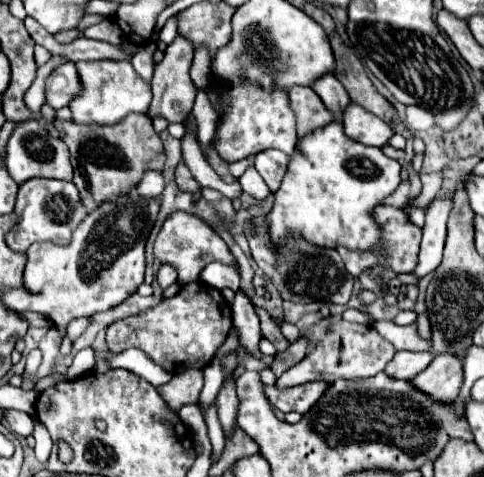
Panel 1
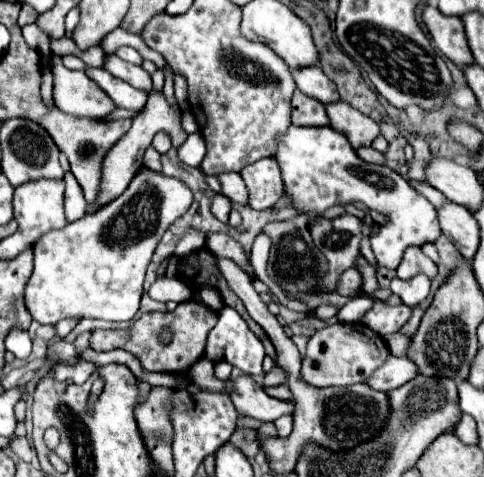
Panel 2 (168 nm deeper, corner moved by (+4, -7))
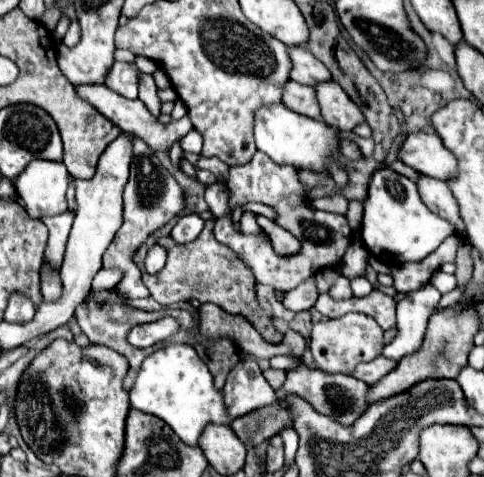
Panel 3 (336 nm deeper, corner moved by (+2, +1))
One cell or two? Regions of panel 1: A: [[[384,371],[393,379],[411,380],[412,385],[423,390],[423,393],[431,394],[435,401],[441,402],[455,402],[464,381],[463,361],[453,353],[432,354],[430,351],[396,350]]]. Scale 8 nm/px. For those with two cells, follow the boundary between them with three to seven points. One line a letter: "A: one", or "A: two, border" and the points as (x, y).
A: two, border (435, 354), (429, 363), (411, 380)

